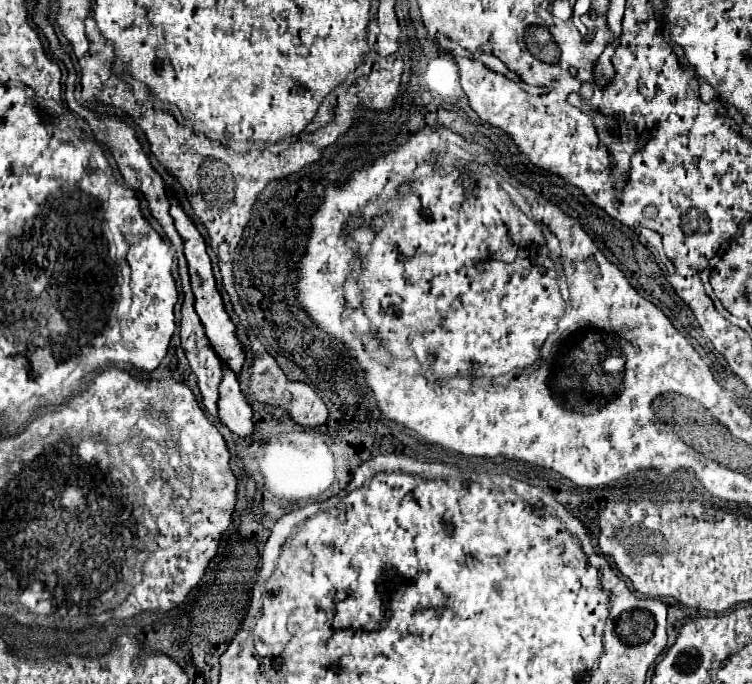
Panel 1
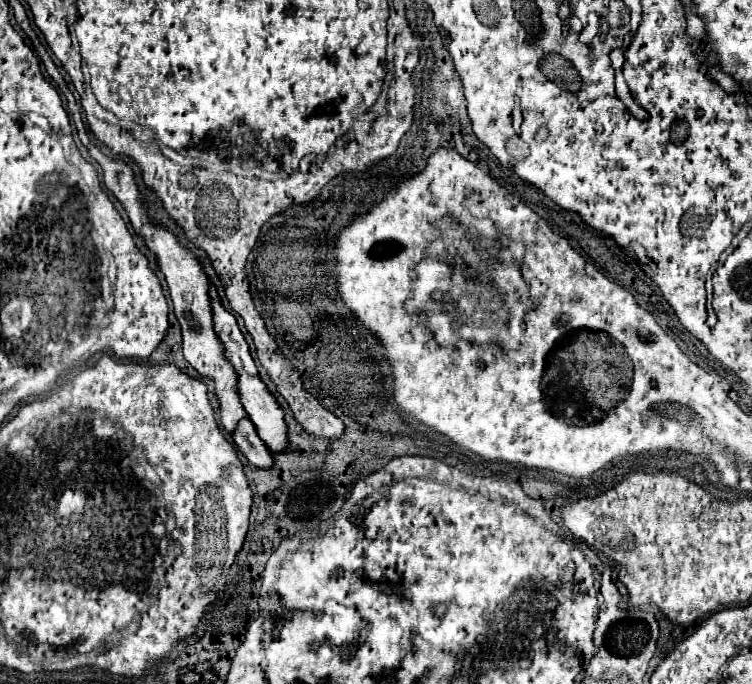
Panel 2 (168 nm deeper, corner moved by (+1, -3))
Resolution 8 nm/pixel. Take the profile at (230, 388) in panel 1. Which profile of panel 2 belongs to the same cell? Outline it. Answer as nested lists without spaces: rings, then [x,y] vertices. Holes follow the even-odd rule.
[[[245,416],[237,422],[237,428],[233,430],[233,442],[237,444],[237,448],[245,454],[245,458],[253,466],[259,466],[259,468],[271,468],[273,466],[271,452],[267,450],[265,442],[259,438],[249,416]]]

